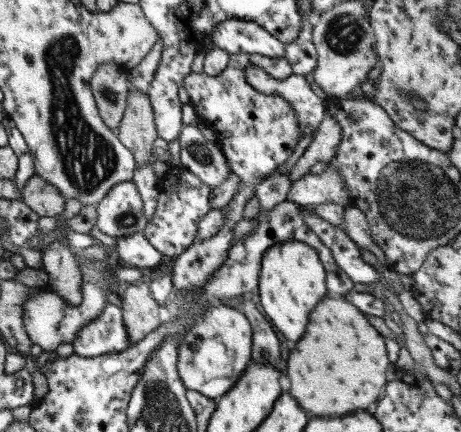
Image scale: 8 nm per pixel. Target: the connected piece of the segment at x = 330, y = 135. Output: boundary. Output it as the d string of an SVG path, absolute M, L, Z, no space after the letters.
M325 111L323 118L318 124L314 138L298 158L296 166L293 166L289 172L291 181L296 181L300 176L307 174L312 164L327 163L329 159L332 159L340 137L340 126Z

